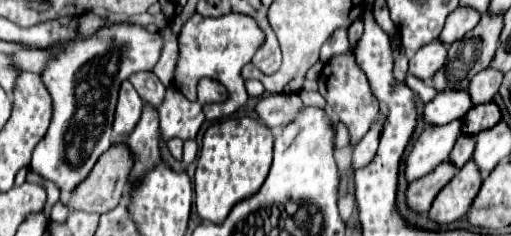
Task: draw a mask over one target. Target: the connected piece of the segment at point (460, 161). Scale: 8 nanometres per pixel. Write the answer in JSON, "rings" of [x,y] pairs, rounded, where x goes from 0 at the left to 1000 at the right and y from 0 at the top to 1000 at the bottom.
{"rings":[[[898,581],[894,606],[890,606],[890,623],[886,623],[886,640],[883,640],[883,657],[879,657],[879,682],[883,682],[894,716],[902,716],[902,708],[922,674],[926,631],[930,631],[926,581]]]}

